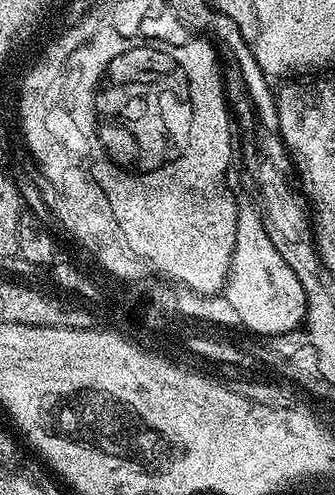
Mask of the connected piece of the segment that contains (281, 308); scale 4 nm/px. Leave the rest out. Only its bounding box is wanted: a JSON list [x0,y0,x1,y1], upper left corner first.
[225,198,305,337]

